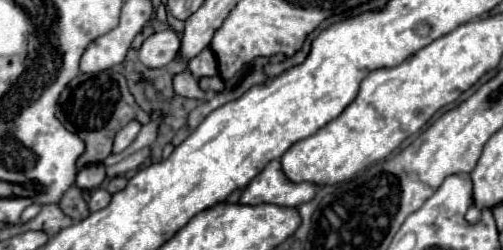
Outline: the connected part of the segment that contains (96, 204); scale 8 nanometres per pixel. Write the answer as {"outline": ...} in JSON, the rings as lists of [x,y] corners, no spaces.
{"outline":[[[95,188],[91,194],[89,194],[89,210],[91,212],[97,212],[101,208],[105,208],[111,200],[111,194],[105,190],[105,188]]]}

